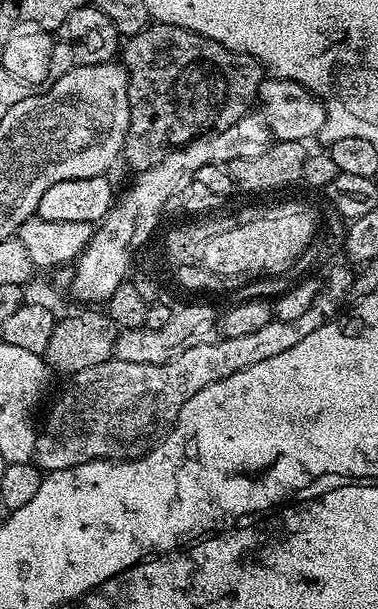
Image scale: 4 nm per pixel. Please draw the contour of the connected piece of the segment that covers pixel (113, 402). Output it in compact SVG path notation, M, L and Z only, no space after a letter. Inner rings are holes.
M350 266L347 267L337 268L328 277L327 283L325 279L317 297L311 302L309 309L305 309L305 313L297 317L297 321L282 323L272 317L269 325L264 325L253 333L245 333L245 337L223 337L214 343L193 345L168 363L138 363L113 357L101 365L93 365L93 369L81 369L76 375L70 376L68 383L71 384L60 393L59 400L52 405L51 412L47 415L47 420L44 423L42 420L34 462L44 472L49 472L76 467L94 459L130 461L147 454L152 444L170 431L185 401L189 401L193 393L201 393L205 385L213 385L213 381L221 381L241 369L249 369L249 365L257 365L257 361L269 361L269 357L277 357L277 353L285 353L285 349L293 349L293 345L297 345L297 341L305 341L305 337L309 337L313 329L336 318L341 311L339 302L345 297L348 298L351 285L355 282L356 272Z

